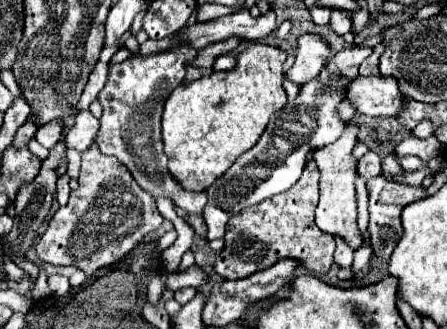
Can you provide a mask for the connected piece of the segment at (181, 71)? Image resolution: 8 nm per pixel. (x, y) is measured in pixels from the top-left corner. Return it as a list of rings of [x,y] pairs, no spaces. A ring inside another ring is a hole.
[[[181,30],[161,40],[149,39],[140,44],[139,55],[146,58],[128,58],[120,64],[114,64],[110,68],[108,82],[100,92],[100,104],[104,108],[98,130],[100,152],[116,156],[130,170],[134,180],[148,194],[152,194],[152,198],[170,198],[172,194],[184,192],[180,182],[168,172],[168,156],[164,154],[164,144],[160,138],[160,116],[164,102],[168,94],[184,80],[186,64],[198,56],[198,50],[188,48],[188,44],[176,44],[174,48],[166,50],[179,33]]]

